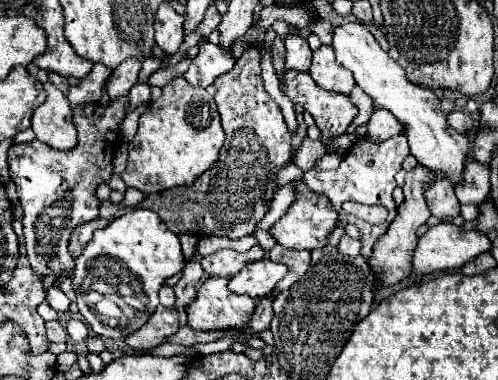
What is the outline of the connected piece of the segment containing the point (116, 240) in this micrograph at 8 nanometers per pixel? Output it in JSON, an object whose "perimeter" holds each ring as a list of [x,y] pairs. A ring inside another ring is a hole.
{"perimeter":[[[134,210],[124,214],[112,220],[110,226],[96,230],[82,256],[76,258],[72,286],[78,296],[78,310],[96,336],[124,340],[148,322],[158,306],[158,290],[182,268],[180,240],[156,212]],[[104,302],[110,312],[102,310]]]}

